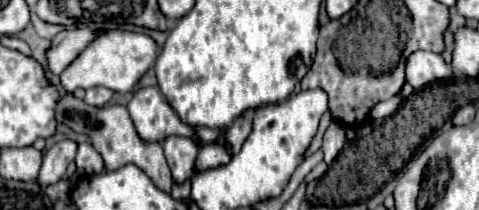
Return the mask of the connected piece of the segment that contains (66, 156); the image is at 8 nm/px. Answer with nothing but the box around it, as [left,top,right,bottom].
[36,140,78,188]

